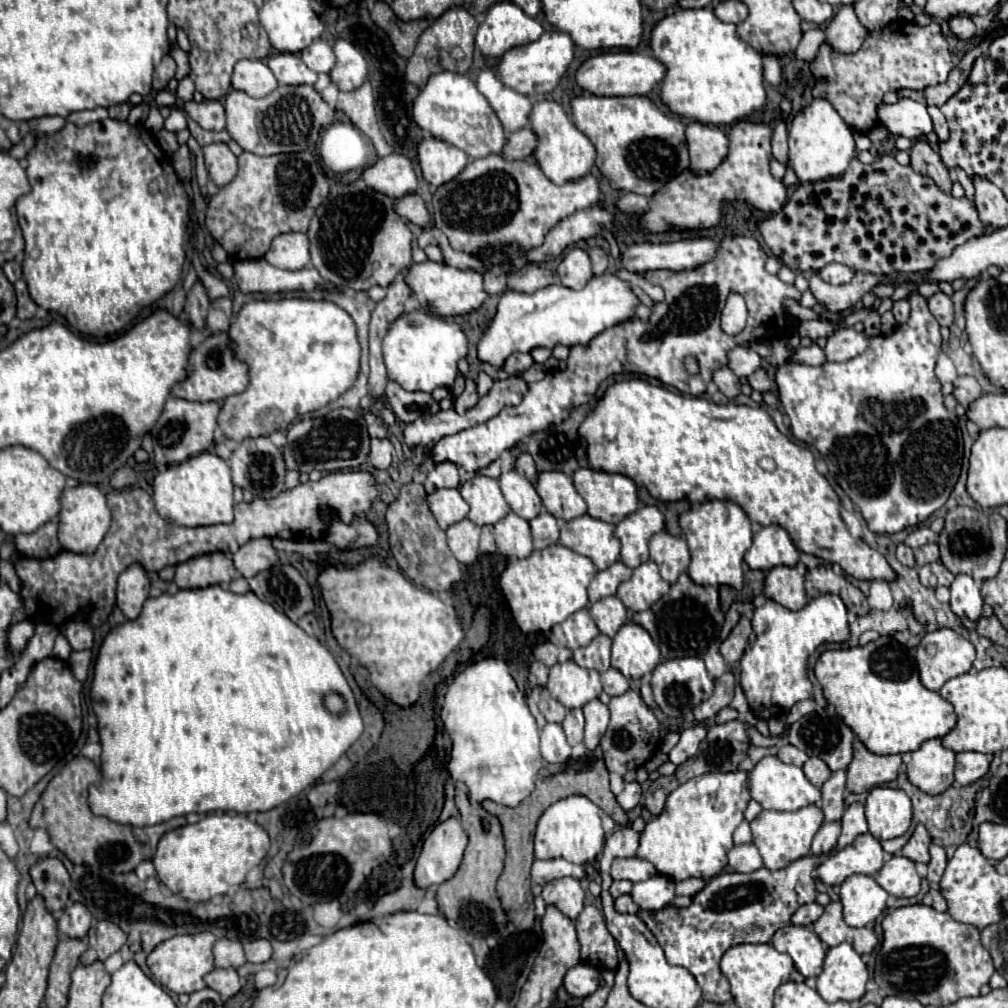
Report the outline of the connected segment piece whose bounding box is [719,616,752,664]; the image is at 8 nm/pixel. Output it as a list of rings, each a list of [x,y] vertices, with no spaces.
[[[742,616],[730,635],[719,646],[719,654],[723,656],[723,660],[727,664],[737,664],[739,662],[739,658],[743,656],[743,650],[746,649],[749,643],[748,639],[751,633],[751,621]]]

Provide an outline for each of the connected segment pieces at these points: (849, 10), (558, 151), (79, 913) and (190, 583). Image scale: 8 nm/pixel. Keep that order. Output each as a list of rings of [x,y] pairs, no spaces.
[[[841,6],[841,10],[825,28],[825,44],[829,44],[833,52],[841,54],[853,54],[855,50],[859,50],[865,36],[867,30],[859,26],[853,6]]]
[[[541,100],[535,102],[529,114],[531,120],[531,130],[537,136],[537,146],[533,150],[533,156],[539,164],[539,168],[543,170],[543,174],[555,182],[555,184],[563,184],[575,178],[583,178],[585,174],[591,172],[593,164],[595,164],[595,148],[589,142],[589,138],[579,132],[575,128],[575,124],[567,118],[565,110],[561,108],[561,104],[553,102],[553,100]]]
[[[75,902],[63,910],[63,916],[57,922],[61,934],[69,938],[85,938],[91,926],[91,912],[81,902]]]
[[[221,552],[189,558],[175,566],[175,584],[179,588],[207,588],[231,582],[235,574],[233,560]]]

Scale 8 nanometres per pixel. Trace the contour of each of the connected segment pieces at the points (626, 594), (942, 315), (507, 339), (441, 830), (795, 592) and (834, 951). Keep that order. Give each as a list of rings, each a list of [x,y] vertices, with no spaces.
[[[643,562],[633,570],[627,582],[617,588],[617,598],[635,612],[649,610],[663,594],[669,592],[669,584],[659,576],[659,568],[653,562]]]
[[[937,292],[927,300],[927,306],[929,306],[929,312],[937,318],[937,322],[941,326],[951,326],[951,322],[953,322],[953,302],[951,302],[949,296],[945,296],[943,292]]]
[[[609,272],[593,276],[583,290],[571,290],[559,284],[551,284],[533,294],[507,290],[499,300],[497,314],[479,336],[479,360],[501,368],[505,358],[513,352],[531,352],[537,346],[553,348],[555,344],[585,346],[603,330],[635,318],[637,306],[639,298],[633,292],[631,282]]]
[[[451,816],[437,824],[423,842],[423,850],[415,868],[415,884],[419,888],[429,888],[431,884],[449,880],[463,860],[465,846],[467,834],[463,832],[459,816]]]
[[[775,566],[767,572],[763,594],[789,610],[801,610],[807,604],[803,576],[791,566]]]
[[[841,942],[827,950],[823,972],[817,976],[817,992],[825,1002],[859,1000],[865,994],[869,972],[851,944]]]

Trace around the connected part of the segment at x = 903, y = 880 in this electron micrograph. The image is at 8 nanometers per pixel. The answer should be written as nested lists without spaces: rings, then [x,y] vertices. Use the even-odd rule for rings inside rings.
[[[891,856],[875,874],[875,882],[895,898],[917,896],[921,888],[921,876],[915,870],[915,862],[905,856]]]

